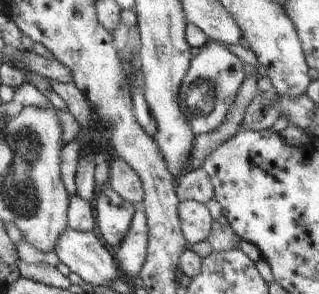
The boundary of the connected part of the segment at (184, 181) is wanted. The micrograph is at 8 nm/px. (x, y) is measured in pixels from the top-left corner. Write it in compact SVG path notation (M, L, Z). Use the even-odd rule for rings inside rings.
M201 167L182 174L175 181L175 192L180 202L194 200L205 204L215 197L211 177Z

